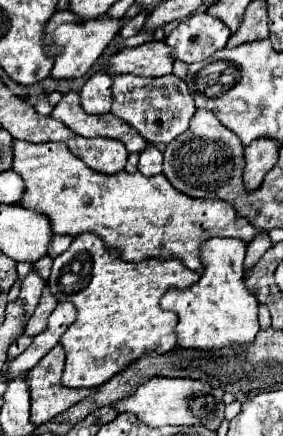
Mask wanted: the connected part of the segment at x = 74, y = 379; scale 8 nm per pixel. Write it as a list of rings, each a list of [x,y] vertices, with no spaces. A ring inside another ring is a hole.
[[[81,233],[73,239],[71,247],[55,257],[51,271],[51,293],[59,301],[71,301],[77,307],[77,321],[61,337],[61,345],[67,353],[63,385],[65,387],[99,387],[131,363],[147,353],[169,353],[175,347],[175,325],[177,317],[171,311],[163,311],[159,301],[167,289],[187,289],[199,281],[199,273],[185,269],[179,259],[149,259],[141,263],[127,263],[121,255],[109,249],[101,237],[93,233]]]

